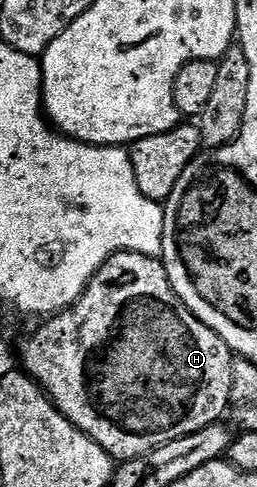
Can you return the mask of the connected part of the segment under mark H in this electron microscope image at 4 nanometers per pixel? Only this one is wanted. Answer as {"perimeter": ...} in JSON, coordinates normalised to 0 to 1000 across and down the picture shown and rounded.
{"perimeter":[[[467,517],[444,522],[393,550],[366,563],[362,575],[335,587],[335,598],[304,610],[268,637],[241,639],[175,655],[179,661],[78,719],[78,752],[97,766],[113,768],[167,801],[179,803],[183,817],[210,828],[222,838],[288,877],[311,887],[327,887],[389,920],[405,920],[428,930],[428,938],[447,945],[502,945],[541,940],[669,903],[700,903],[700,895],[732,895],[747,887],[778,887],[778,879],[809,879],[833,867],[868,856],[864,848],[879,840],[891,844],[903,834],[903,756],[918,741],[918,729],[899,719],[891,706],[864,696],[825,674],[794,667],[693,614],[669,583],[654,575],[646,548],[630,544],[615,530],[580,530],[529,517]]]}

